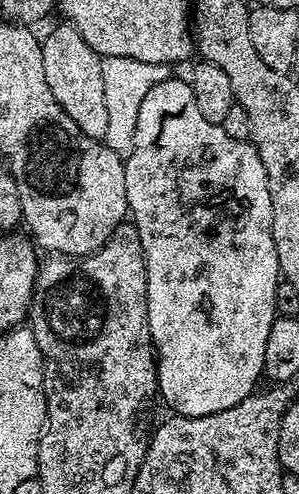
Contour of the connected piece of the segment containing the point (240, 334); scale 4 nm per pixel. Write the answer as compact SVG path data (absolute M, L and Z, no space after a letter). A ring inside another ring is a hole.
M186 79L163 80L149 94L145 102L141 102L141 111L137 114L137 130L133 134L133 150L126 157L125 194L130 219L141 234L143 257L147 267L147 329L151 335L152 345L157 353L157 392L167 404L172 404L174 411L181 416L201 418L209 414L217 414L221 410L229 410L237 406L245 397L256 391L255 384L264 375L265 346L269 343L269 330L273 330L273 322L277 318L275 303L279 300L279 259L273 246L273 202L269 198L269 182L265 174L265 166L261 166L261 158L255 145L248 141L231 138L221 124L214 124L201 118L201 110L197 110L195 91Z

